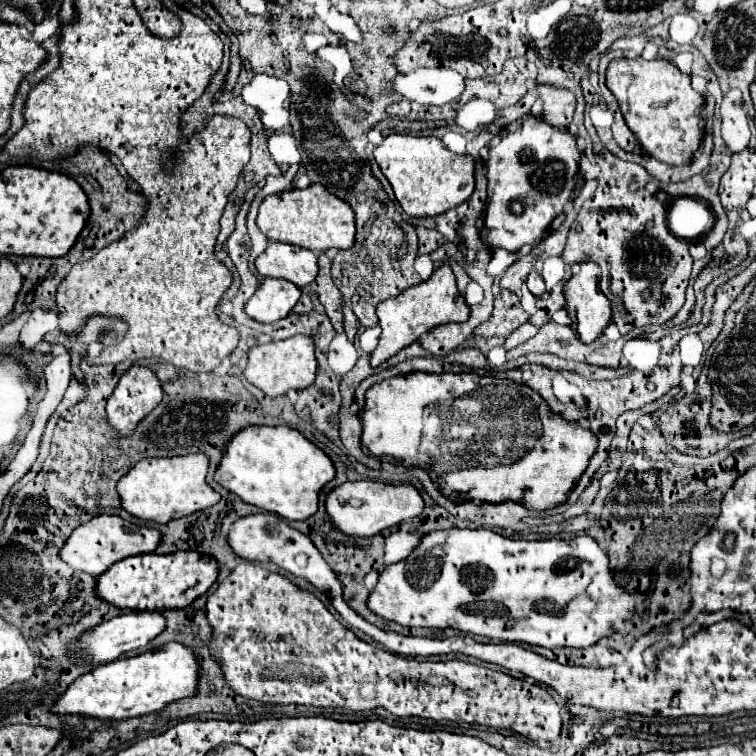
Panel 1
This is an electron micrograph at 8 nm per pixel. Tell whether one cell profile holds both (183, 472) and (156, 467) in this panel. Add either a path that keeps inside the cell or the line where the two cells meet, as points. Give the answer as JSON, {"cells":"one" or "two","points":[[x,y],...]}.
{"cells":"one","points":[[167,475]]}

